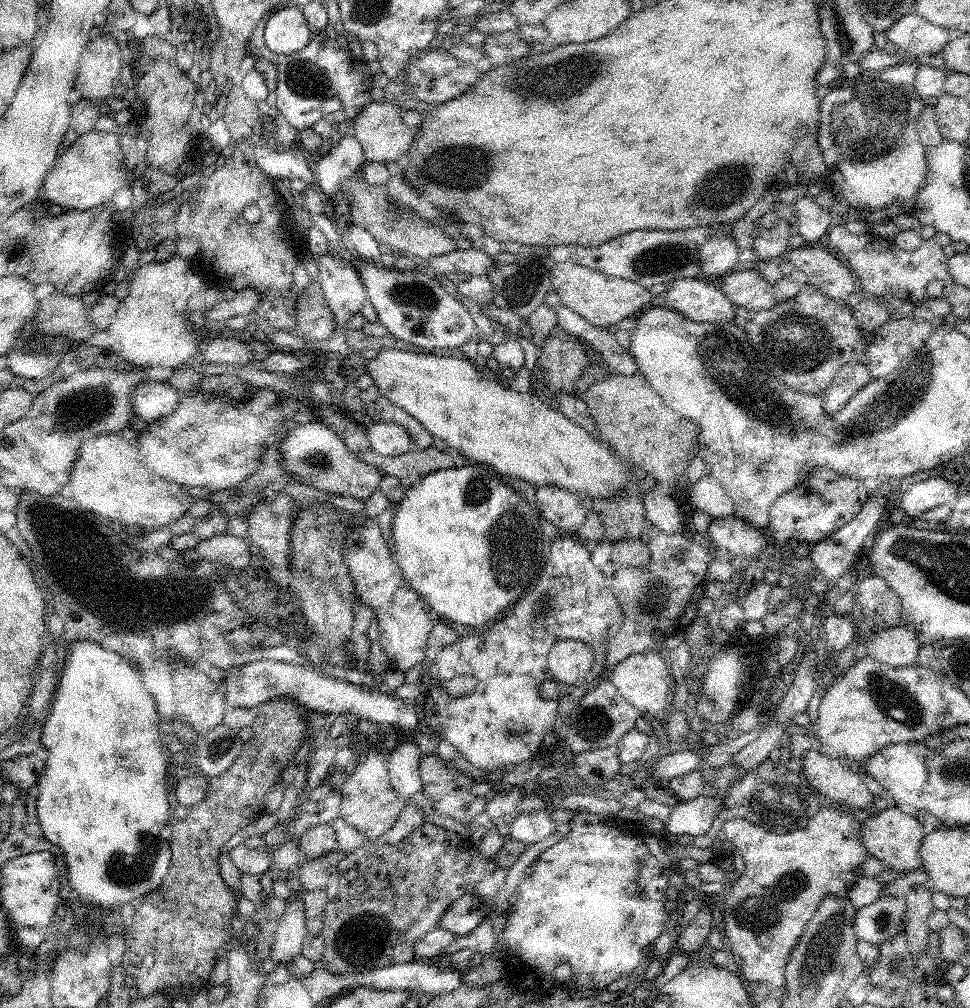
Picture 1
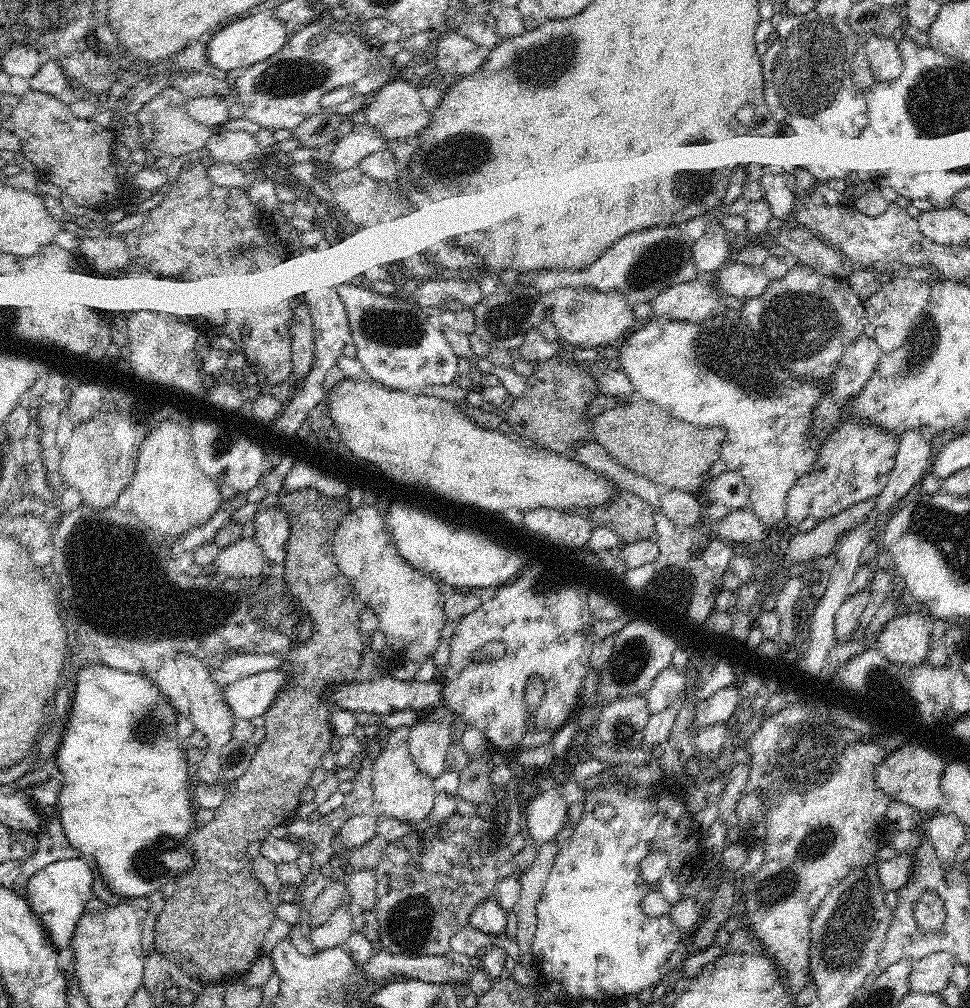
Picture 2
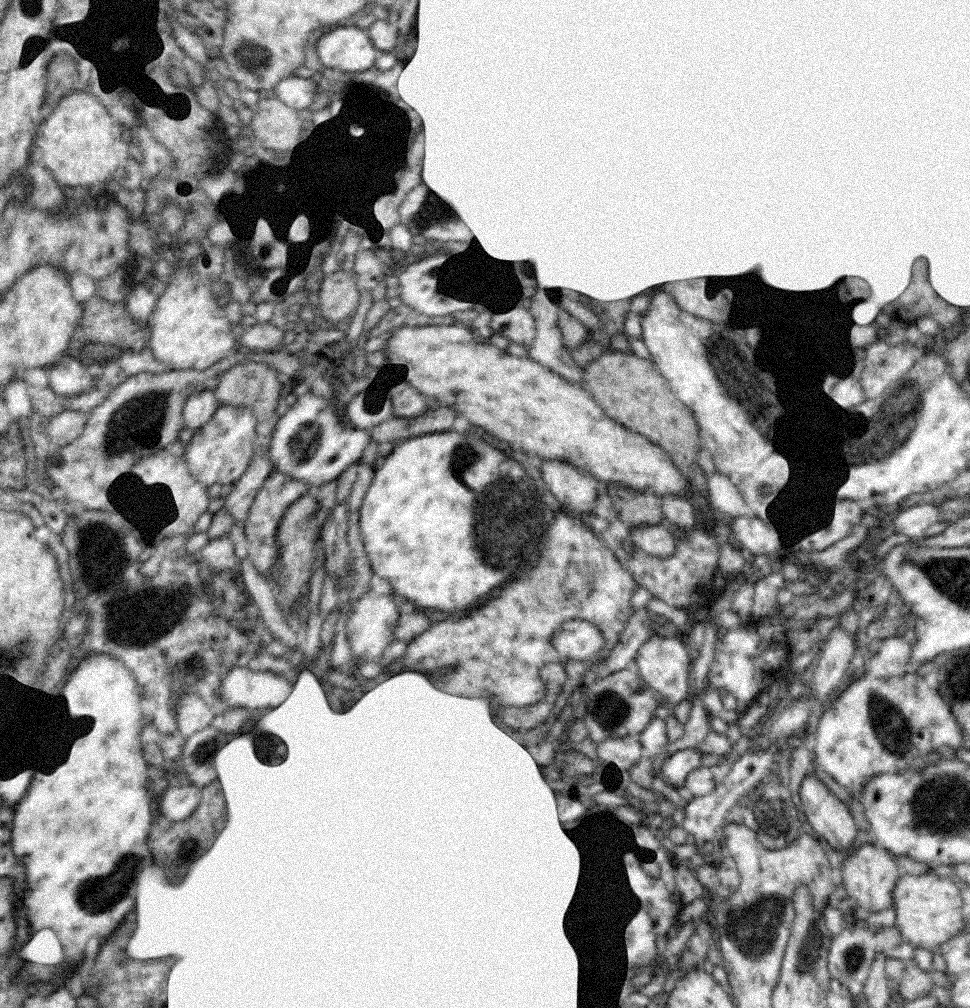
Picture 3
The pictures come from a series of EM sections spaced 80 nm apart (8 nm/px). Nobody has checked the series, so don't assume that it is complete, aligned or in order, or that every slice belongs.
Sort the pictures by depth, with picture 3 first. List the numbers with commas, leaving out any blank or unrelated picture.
3, 1, 2

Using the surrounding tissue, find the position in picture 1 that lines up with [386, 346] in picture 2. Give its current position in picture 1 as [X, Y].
[403, 312]

